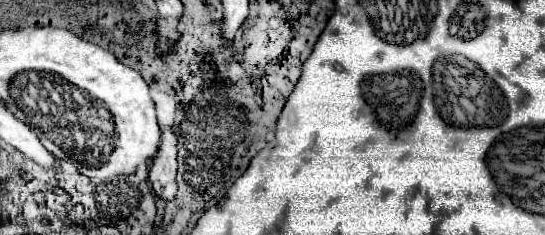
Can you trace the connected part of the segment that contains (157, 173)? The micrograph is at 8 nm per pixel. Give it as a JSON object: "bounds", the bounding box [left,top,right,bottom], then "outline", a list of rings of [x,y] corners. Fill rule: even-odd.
{"bounds":[148,129,178,201],"outline":[[[164,129],[162,131],[162,143],[160,143],[158,155],[154,157],[150,177],[148,177],[148,183],[154,191],[154,195],[164,199],[164,201],[172,201],[176,197],[176,191],[178,191],[178,185],[176,185],[176,171],[178,171],[176,153],[178,151],[176,151],[174,133]]]}

